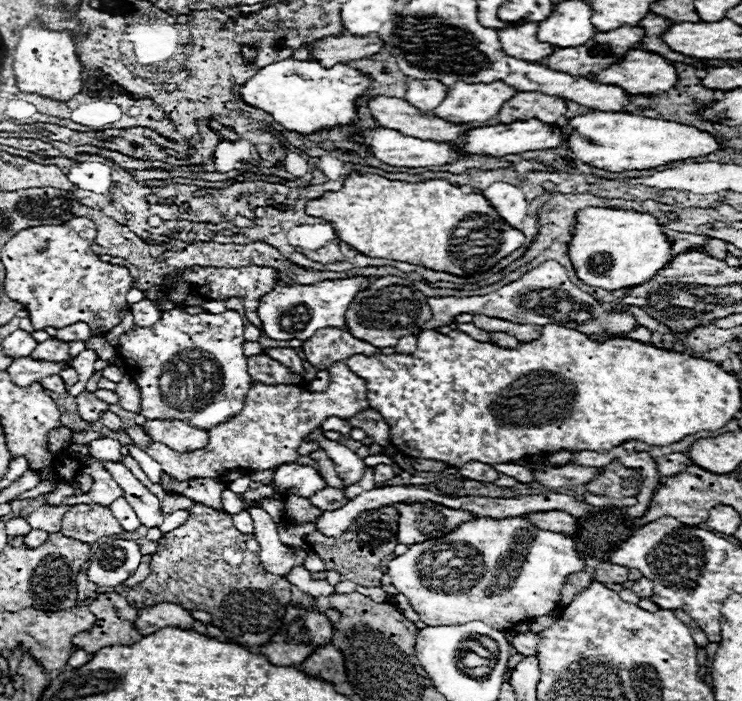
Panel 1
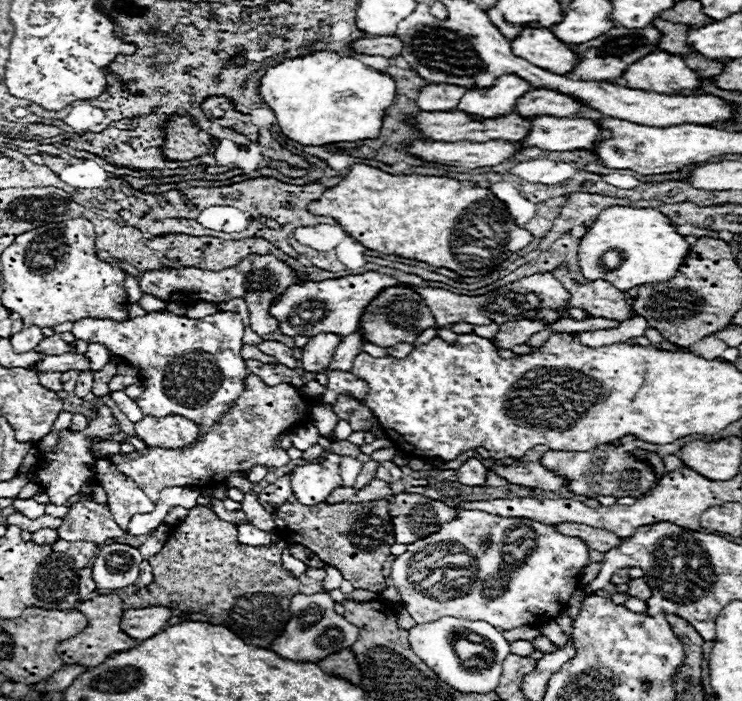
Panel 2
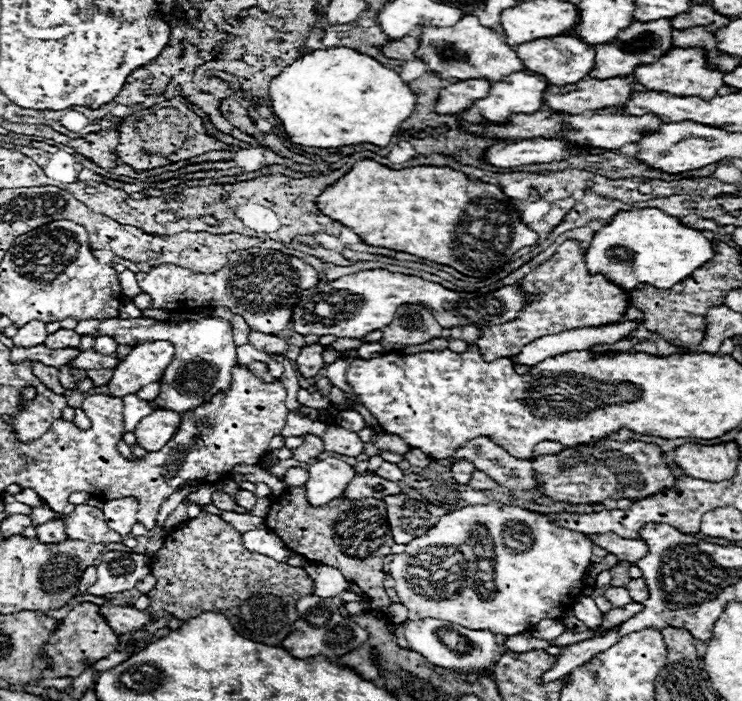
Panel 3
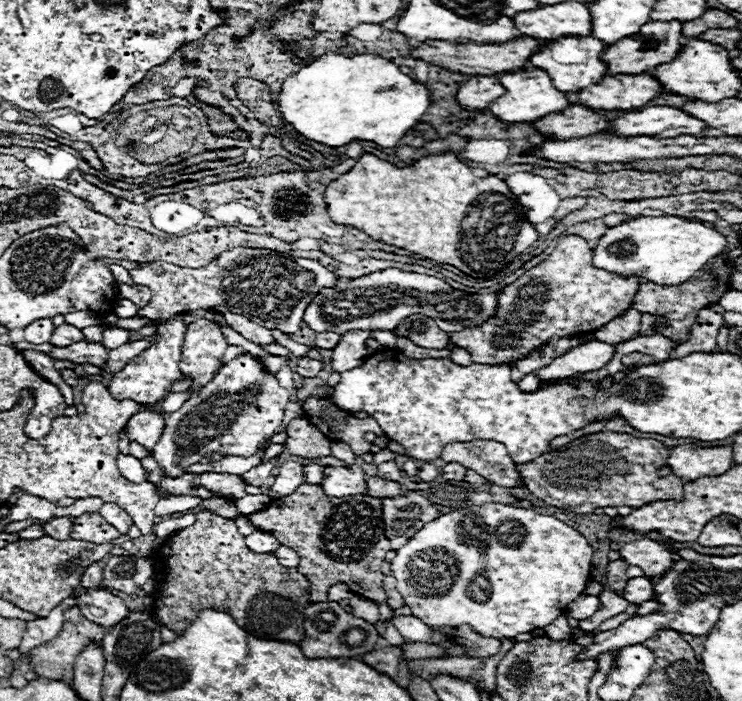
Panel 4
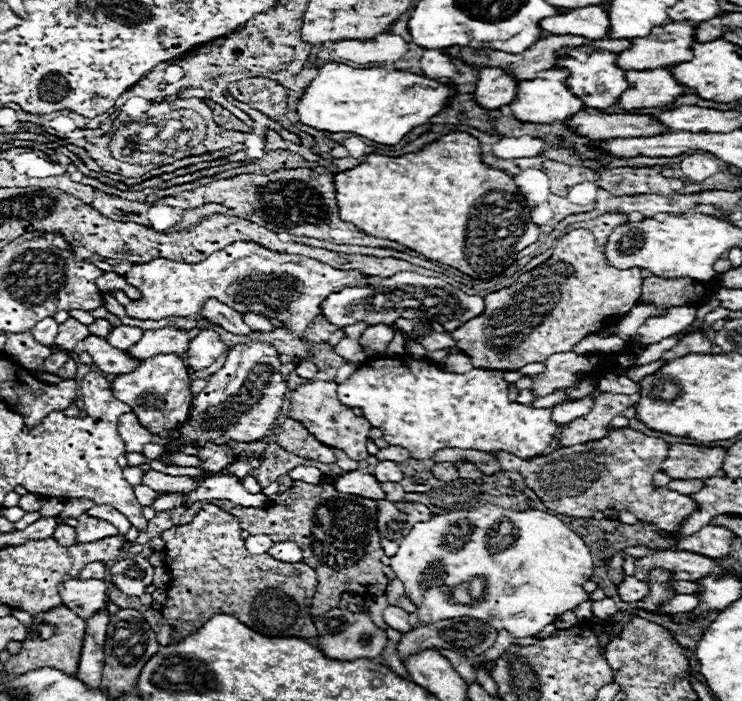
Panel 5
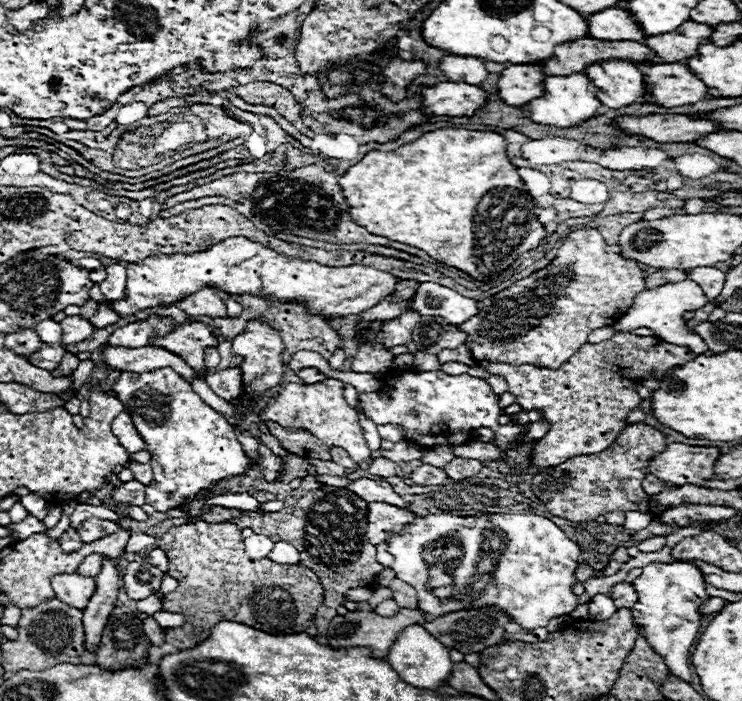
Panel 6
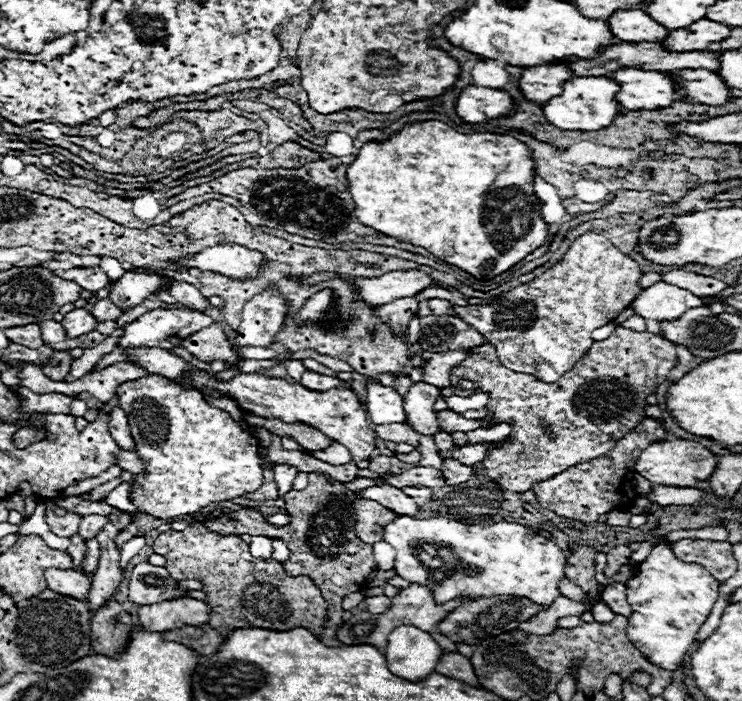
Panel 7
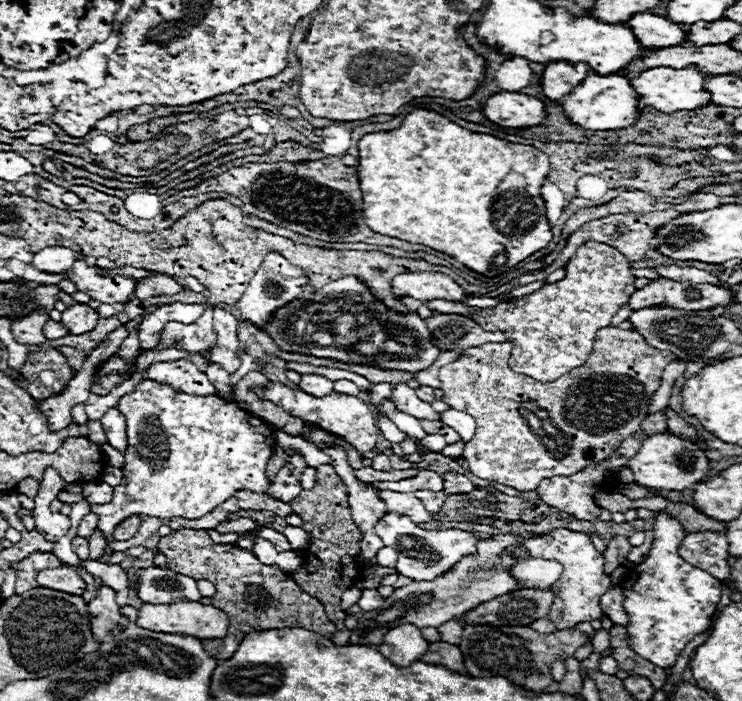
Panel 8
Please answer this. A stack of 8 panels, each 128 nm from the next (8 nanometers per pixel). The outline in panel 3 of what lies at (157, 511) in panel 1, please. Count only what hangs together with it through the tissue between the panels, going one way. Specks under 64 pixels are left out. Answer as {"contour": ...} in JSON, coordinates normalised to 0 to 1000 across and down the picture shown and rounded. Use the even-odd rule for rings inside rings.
{"contour":[[[173,708],[173,710],[154,710],[154,713],[140,713],[140,739],[151,756],[159,762],[170,765],[175,762],[175,753],[183,748],[186,736],[186,710]]]}

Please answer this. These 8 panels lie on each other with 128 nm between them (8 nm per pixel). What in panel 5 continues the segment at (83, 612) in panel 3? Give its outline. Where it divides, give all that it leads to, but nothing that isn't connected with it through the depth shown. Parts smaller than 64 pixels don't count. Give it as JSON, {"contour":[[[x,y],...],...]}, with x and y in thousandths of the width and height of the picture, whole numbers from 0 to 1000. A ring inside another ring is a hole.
{"contour":[[[78,864],[75,870],[70,870],[70,876],[49,879],[49,887],[73,890],[75,904],[67,913],[32,913],[27,933],[16,933],[13,942],[5,947],[5,959],[11,959],[11,961],[32,961],[32,959],[65,950],[65,953],[84,956],[89,961],[100,961],[102,953],[105,953],[105,944],[108,944],[108,924],[111,924],[113,904],[116,904],[116,884],[105,882],[89,864]]]}

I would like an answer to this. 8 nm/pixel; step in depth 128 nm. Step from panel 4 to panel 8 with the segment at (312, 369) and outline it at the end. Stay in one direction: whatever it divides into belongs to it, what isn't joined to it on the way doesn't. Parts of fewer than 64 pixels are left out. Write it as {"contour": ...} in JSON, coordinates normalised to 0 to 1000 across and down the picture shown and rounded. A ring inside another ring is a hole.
{"contour":[[[410,534],[407,536],[407,545],[402,548],[410,559],[426,565],[426,568],[434,568],[434,565],[442,565],[447,556],[450,556],[450,545],[437,539],[437,536],[429,536],[429,534]]]}

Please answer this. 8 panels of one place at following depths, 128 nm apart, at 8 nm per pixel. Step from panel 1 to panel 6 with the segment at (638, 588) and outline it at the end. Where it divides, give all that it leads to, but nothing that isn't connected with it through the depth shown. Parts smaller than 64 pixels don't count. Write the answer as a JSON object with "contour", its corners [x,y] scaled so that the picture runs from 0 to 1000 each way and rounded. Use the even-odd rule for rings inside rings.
{"contour":[[[836,830],[836,833],[830,833],[830,836],[825,839],[825,845],[822,845],[819,850],[827,856],[827,862],[830,862],[833,867],[852,867],[852,864],[857,862],[860,845],[854,842],[852,830]]]}

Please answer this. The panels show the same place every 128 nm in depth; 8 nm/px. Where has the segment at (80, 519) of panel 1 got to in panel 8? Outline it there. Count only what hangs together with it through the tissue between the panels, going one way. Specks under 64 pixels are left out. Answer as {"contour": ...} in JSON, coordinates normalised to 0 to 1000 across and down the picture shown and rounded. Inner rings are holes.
{"contour":[[[127,730],[116,733],[116,736],[108,742],[108,750],[105,750],[105,765],[119,767],[119,765],[129,756],[129,750],[132,750],[132,736],[129,736]]]}

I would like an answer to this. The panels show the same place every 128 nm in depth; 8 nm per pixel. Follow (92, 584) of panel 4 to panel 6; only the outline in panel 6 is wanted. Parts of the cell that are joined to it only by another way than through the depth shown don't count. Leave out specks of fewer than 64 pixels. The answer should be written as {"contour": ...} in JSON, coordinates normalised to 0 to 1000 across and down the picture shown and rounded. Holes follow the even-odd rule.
{"contour":[[[121,790],[121,793],[116,793],[113,802],[108,805],[105,819],[129,822],[129,819],[135,819],[135,813],[137,813],[137,793],[135,793],[135,790]]]}

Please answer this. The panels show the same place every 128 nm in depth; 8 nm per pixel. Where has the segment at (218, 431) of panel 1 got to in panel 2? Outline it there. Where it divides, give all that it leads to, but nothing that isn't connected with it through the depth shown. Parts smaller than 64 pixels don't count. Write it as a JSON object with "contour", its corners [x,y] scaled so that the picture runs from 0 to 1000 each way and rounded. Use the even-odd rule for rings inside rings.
{"contour":[[[447,528],[445,545],[439,556],[423,568],[407,565],[394,548],[358,551],[345,534],[334,534],[329,548],[329,562],[323,562],[318,579],[307,585],[307,591],[288,608],[270,611],[270,631],[264,636],[253,636],[253,642],[232,642],[216,638],[195,639],[182,649],[154,648],[151,659],[156,659],[159,670],[167,670],[178,685],[186,688],[189,699],[208,716],[213,716],[216,699],[221,693],[264,693],[272,696],[278,690],[299,688],[313,673],[332,673],[340,665],[361,665],[377,668],[391,659],[385,642],[369,639],[372,625],[388,619],[391,608],[402,608],[418,593],[423,576],[453,576],[458,562],[472,562],[480,571],[491,571],[496,562],[493,542],[480,539],[474,531]],[[272,685],[272,688],[261,688]]]}

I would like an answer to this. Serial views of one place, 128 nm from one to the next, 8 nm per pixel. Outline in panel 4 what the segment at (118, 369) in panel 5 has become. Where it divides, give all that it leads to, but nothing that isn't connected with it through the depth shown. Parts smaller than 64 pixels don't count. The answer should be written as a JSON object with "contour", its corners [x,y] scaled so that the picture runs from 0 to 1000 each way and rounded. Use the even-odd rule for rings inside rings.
{"contour":[[[102,488],[97,494],[84,494],[84,496],[70,496],[65,502],[65,508],[70,514],[94,514],[100,519],[127,519],[127,522],[137,522],[140,519],[140,505],[146,505],[146,499],[135,491],[116,491]]]}

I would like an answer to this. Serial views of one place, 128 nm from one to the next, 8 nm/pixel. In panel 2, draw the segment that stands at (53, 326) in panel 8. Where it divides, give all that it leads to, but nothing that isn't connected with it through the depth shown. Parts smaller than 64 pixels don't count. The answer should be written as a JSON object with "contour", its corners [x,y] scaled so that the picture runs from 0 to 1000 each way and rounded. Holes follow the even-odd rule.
{"contour":[[[40,465],[40,468],[30,468],[27,474],[22,474],[19,479],[13,479],[13,488],[16,488],[16,496],[30,505],[30,502],[40,502],[46,499],[54,485],[57,485],[57,471],[49,468],[49,465]]]}

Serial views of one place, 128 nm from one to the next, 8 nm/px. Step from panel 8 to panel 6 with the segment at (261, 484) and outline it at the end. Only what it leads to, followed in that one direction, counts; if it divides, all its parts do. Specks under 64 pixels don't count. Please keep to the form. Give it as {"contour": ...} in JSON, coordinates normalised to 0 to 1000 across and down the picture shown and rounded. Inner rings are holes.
{"contour":[[[216,525],[197,534],[162,534],[154,545],[154,559],[156,568],[167,573],[167,585],[178,593],[186,619],[197,631],[197,642],[205,648],[208,673],[221,673],[210,676],[202,699],[197,699],[197,716],[213,730],[232,728],[251,710],[261,710],[286,688],[323,679],[337,668],[315,619],[315,608],[275,576],[259,551],[232,525]],[[140,796],[137,816],[129,822],[129,847],[113,867],[113,902],[116,902],[116,927],[127,930],[135,919],[137,899],[146,887],[146,876],[156,864],[156,853],[162,845],[162,816],[154,807],[154,799]]]}

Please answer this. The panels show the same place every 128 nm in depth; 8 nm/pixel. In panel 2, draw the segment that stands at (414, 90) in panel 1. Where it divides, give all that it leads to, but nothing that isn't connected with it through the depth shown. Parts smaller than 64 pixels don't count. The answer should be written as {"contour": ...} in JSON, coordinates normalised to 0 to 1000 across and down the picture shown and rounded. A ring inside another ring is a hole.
{"contour":[[[571,123],[571,128],[566,128],[561,140],[561,148],[566,157],[577,160],[612,157],[625,131],[628,126],[623,123]]]}

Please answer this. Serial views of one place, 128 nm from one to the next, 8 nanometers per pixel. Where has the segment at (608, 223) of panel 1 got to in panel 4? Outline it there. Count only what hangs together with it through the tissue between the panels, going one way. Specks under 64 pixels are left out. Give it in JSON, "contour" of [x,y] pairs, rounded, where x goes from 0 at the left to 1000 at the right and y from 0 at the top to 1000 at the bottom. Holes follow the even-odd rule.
{"contour":[[[857,308],[817,328],[817,334],[806,342],[806,351],[801,354],[798,377],[817,388],[871,397],[873,402],[892,408],[911,408],[925,402],[930,394],[935,394],[935,388],[941,388],[957,368],[973,362],[976,357],[978,357],[978,340],[946,317],[930,317],[914,308]]]}

